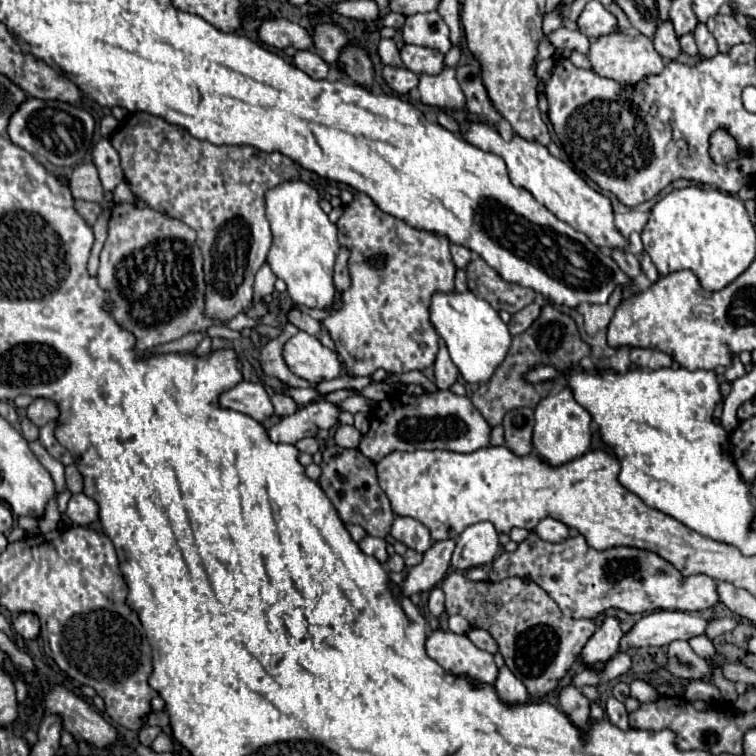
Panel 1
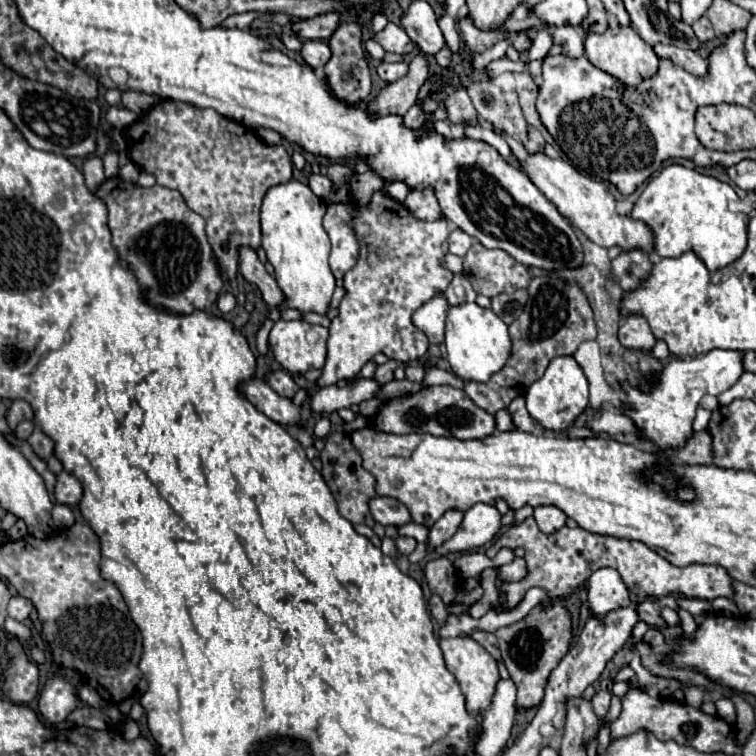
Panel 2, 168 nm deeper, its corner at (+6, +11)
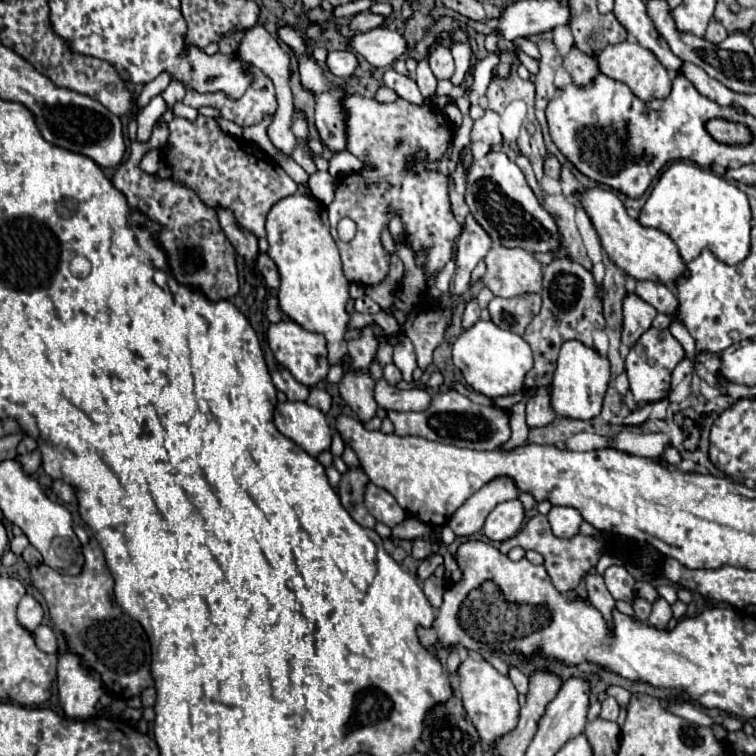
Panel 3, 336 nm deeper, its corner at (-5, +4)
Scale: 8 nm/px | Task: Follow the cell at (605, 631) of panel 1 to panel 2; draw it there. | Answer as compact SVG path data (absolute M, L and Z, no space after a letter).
M598 569L588 579L588 609L596 619L604 619L612 609L628 607L630 593L614 569Z

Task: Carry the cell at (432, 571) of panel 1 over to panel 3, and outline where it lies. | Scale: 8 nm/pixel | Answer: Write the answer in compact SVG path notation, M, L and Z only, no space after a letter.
M497 476L481 490L477 490L449 520L451 530L457 536L471 536L481 530L489 512L503 500L513 500L521 492L509 476Z

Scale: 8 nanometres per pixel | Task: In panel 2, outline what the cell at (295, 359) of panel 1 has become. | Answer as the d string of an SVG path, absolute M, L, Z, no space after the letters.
M276 321L270 331L270 347L276 361L290 373L322 369L326 363L328 329L306 321Z

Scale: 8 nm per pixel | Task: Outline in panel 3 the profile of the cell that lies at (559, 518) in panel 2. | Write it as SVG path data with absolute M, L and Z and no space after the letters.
M553 506L547 514L551 530L557 538L573 538L579 534L579 526L583 522L581 512L571 506Z

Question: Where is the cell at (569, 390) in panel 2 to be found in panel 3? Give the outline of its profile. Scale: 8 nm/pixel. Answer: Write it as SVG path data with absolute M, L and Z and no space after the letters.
M579 340L563 342L557 358L555 376L551 382L551 406L557 416L575 418L575 420L589 420L599 414L603 392L609 382L609 360L601 356L595 348L585 346Z

